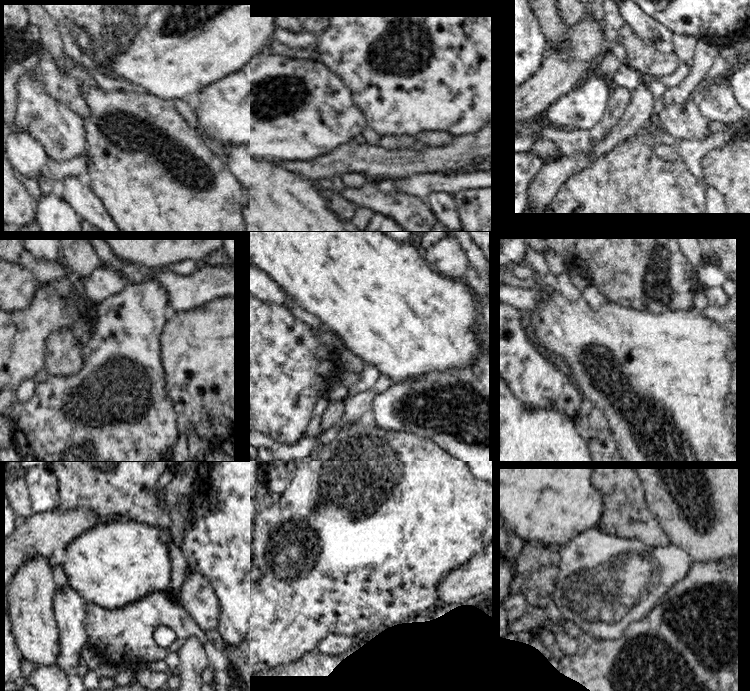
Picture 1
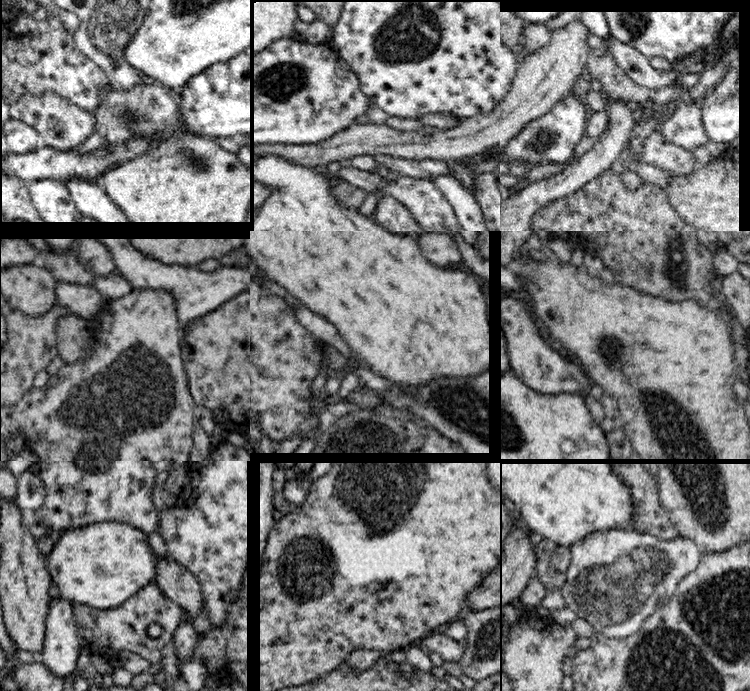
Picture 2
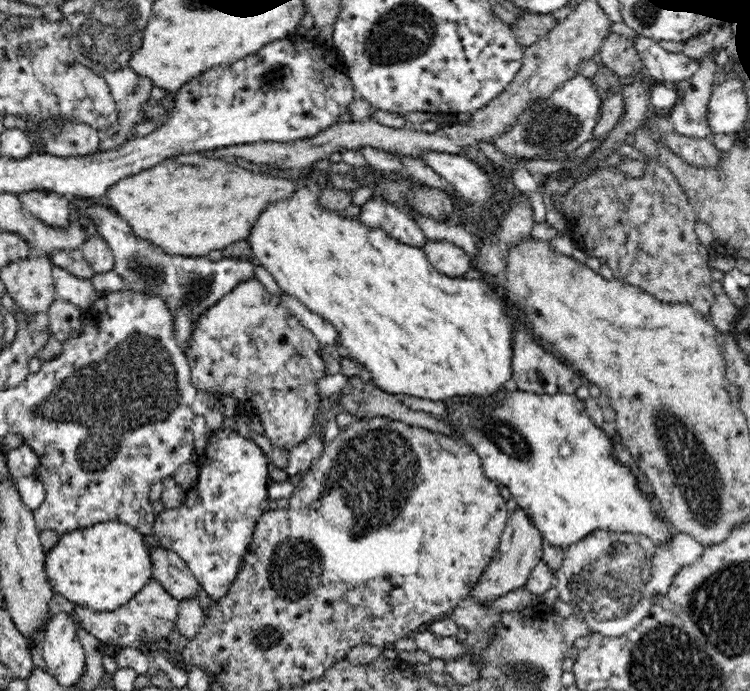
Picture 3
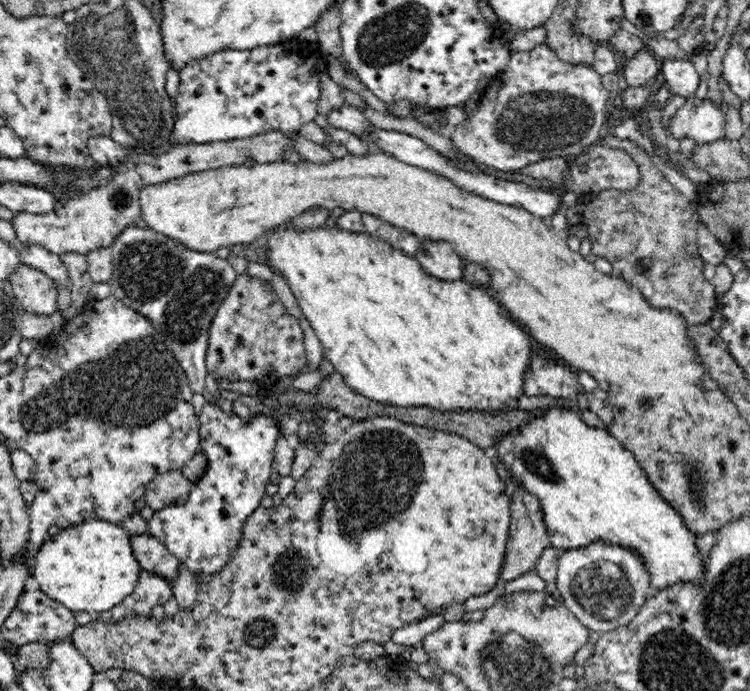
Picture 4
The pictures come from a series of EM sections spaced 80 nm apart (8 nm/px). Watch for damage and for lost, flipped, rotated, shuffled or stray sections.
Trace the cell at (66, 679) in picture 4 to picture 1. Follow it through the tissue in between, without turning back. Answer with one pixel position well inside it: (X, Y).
(70, 608)

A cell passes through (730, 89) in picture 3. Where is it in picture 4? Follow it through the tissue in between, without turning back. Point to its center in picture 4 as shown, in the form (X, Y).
(702, 120)

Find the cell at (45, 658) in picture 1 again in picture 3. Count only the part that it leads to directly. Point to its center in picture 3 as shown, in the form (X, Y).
(26, 589)

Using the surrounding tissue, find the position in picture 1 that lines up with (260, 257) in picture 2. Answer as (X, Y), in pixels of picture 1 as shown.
(261, 266)

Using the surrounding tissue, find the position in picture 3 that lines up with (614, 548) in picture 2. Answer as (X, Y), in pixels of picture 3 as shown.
(613, 545)

